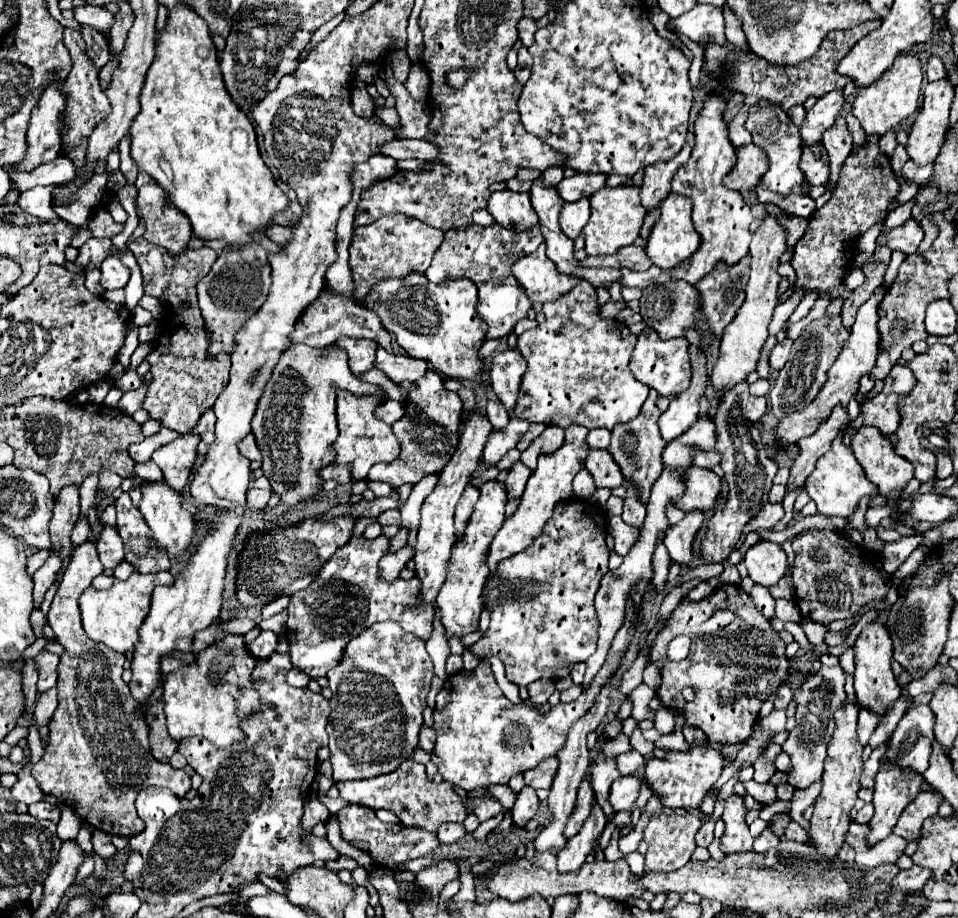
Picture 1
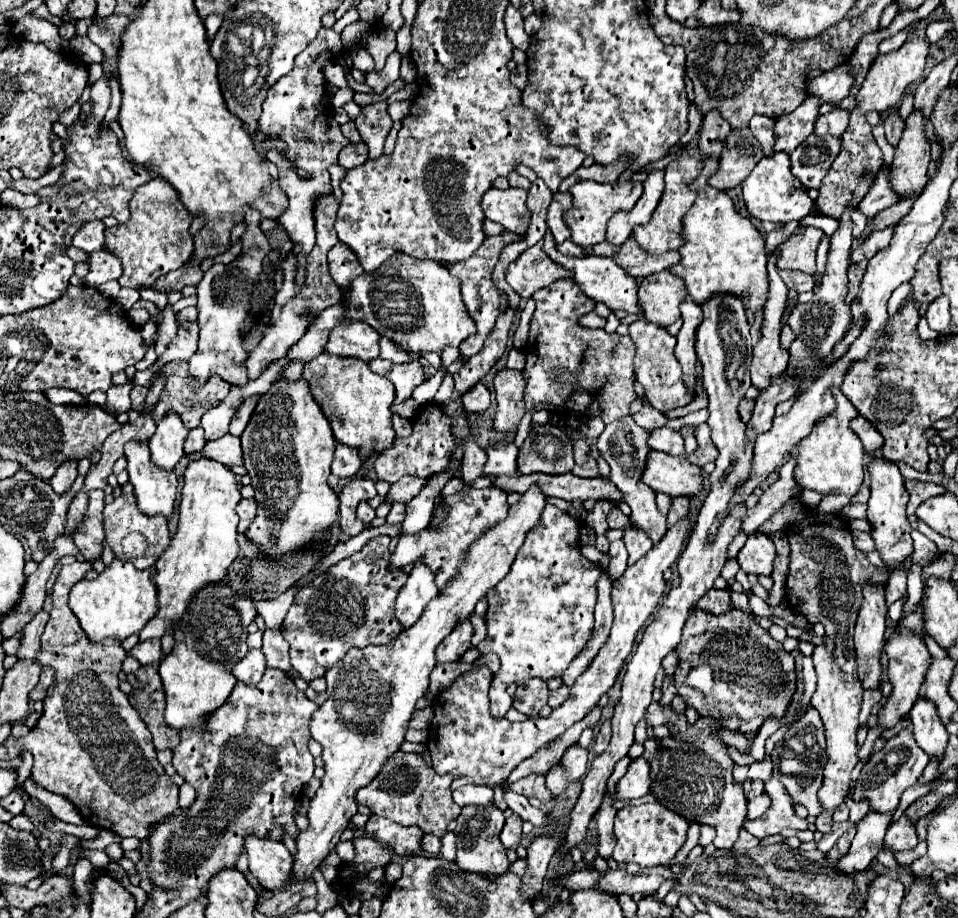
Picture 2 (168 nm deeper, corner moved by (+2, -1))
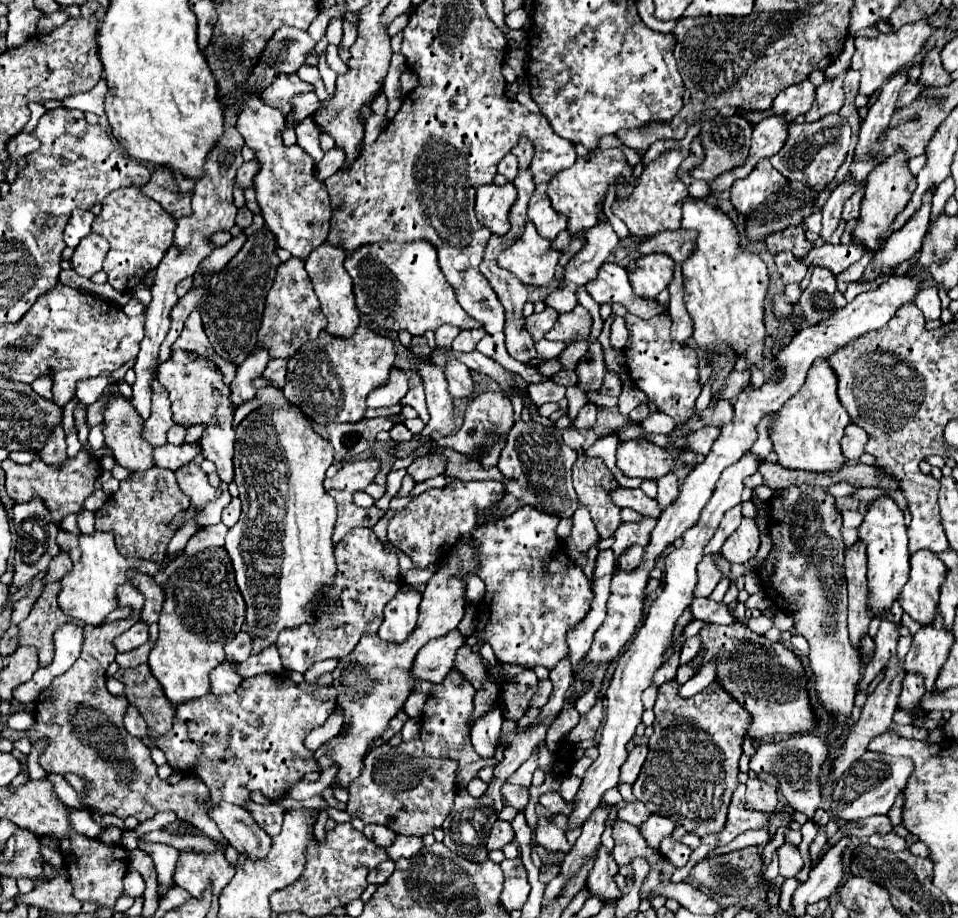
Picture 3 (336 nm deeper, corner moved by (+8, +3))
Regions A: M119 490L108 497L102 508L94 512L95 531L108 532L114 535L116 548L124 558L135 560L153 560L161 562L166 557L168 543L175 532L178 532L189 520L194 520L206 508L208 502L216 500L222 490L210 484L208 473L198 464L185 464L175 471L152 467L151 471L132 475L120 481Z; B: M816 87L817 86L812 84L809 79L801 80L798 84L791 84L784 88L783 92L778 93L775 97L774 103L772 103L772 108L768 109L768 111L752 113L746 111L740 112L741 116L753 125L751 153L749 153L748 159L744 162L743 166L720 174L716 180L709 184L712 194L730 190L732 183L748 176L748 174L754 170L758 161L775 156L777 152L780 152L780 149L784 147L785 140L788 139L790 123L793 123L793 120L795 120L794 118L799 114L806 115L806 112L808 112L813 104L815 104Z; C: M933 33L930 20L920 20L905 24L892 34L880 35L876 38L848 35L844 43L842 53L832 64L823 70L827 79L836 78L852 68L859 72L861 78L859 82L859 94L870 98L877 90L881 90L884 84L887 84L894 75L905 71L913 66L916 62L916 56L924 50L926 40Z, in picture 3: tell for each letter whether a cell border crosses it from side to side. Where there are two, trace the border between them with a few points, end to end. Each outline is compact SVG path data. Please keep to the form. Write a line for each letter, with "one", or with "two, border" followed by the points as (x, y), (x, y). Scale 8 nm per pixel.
A: two, border (175, 471), (177, 487), (188, 497), (189, 505), (169, 522), (168, 528), (173, 533)
B: two, border (789, 123), (782, 115), (771, 114), (753, 125)
C: two, border (855, 37), (855, 49), (850, 60), (851, 67)

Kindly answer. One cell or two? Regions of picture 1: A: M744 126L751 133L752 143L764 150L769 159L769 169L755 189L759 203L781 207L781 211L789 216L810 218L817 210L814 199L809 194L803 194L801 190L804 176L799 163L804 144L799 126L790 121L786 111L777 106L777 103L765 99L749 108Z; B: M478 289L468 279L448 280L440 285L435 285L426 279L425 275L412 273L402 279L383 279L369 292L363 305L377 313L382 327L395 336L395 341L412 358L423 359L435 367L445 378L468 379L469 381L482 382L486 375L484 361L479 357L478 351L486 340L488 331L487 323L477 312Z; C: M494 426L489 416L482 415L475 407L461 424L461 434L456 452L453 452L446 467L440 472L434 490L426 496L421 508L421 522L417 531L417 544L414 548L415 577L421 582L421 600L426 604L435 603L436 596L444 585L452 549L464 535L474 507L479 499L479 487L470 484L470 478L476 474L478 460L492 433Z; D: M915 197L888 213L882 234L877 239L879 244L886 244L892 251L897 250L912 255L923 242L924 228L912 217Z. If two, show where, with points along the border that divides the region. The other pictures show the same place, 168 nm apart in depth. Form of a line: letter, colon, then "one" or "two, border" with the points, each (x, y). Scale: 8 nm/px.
A: one
B: one
C: two, border (469, 484), (463, 489), (454, 508), (453, 526), (455, 537), (458, 540)
D: two, border (912, 218), (909, 217), (899, 226), (884, 231)

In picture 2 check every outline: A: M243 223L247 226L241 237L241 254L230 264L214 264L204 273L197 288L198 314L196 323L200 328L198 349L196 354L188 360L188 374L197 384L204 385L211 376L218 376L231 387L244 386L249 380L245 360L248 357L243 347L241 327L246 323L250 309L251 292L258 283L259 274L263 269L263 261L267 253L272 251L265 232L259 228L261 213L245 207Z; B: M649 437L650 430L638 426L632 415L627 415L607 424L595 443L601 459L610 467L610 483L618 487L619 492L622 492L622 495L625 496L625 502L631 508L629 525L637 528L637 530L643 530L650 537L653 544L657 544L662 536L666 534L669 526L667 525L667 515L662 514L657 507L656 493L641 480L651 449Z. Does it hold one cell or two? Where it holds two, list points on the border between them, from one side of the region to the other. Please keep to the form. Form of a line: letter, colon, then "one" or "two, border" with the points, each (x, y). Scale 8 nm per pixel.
A: one
B: one

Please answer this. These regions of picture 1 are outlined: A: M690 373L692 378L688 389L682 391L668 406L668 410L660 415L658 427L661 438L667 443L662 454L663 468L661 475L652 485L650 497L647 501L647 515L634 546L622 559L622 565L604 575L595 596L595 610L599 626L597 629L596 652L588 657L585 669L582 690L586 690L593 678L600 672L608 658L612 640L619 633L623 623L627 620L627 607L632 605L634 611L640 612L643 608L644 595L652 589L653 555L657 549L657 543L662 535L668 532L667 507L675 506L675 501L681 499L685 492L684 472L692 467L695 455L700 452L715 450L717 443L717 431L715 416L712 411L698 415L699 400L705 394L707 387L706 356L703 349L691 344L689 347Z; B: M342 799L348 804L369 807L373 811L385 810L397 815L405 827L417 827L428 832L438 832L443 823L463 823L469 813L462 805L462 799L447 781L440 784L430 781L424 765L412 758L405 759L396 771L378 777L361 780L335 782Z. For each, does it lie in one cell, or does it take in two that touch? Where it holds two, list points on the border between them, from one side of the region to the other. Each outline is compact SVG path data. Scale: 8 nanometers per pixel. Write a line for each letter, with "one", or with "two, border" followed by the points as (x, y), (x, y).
A: two, border (698, 415), (690, 426), (667, 444)
B: one

